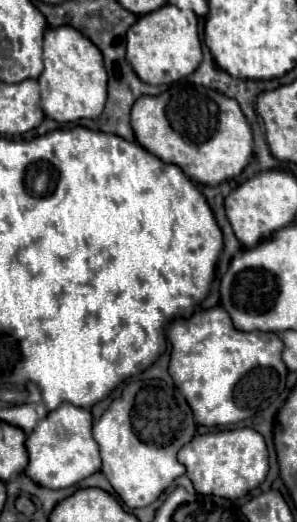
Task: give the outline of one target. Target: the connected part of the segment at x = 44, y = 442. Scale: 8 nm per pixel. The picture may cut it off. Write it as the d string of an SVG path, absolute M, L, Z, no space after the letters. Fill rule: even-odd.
M64 402L36 424L24 444L28 452L28 466L24 468L24 474L40 486L68 488L100 470L100 454L96 440L92 438L92 414L86 408Z

